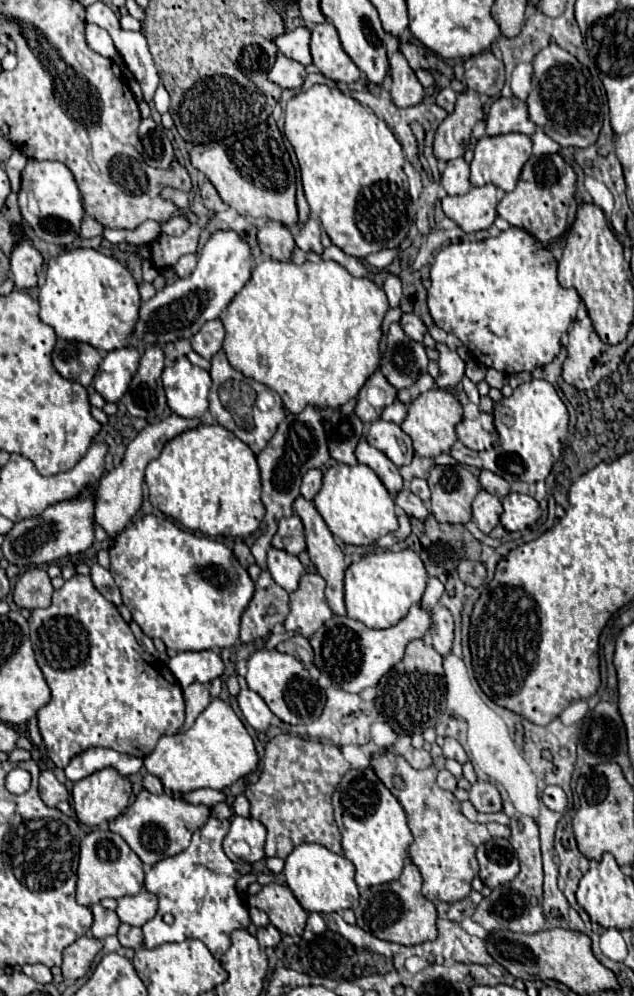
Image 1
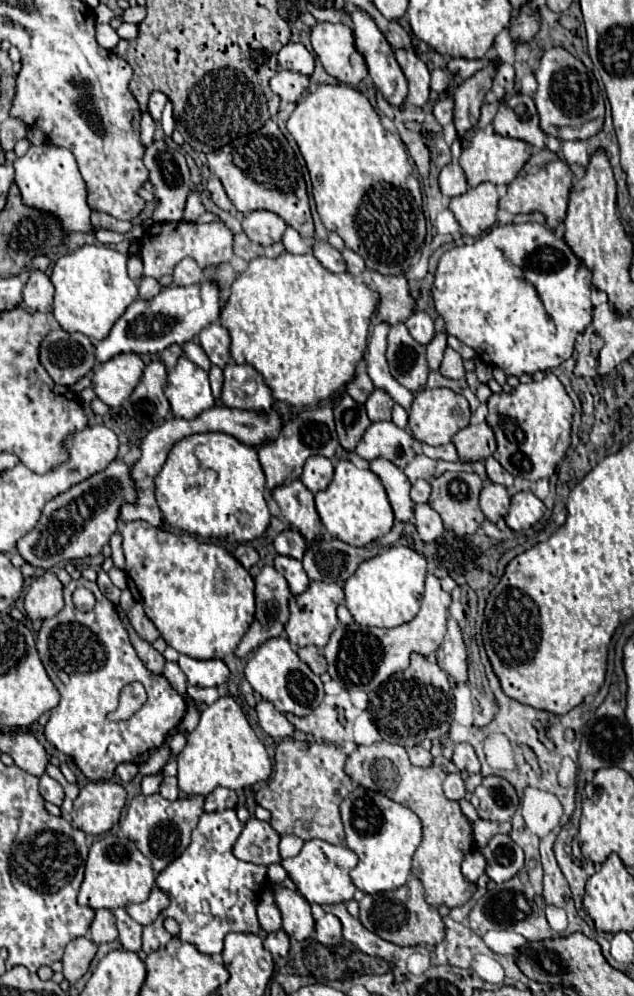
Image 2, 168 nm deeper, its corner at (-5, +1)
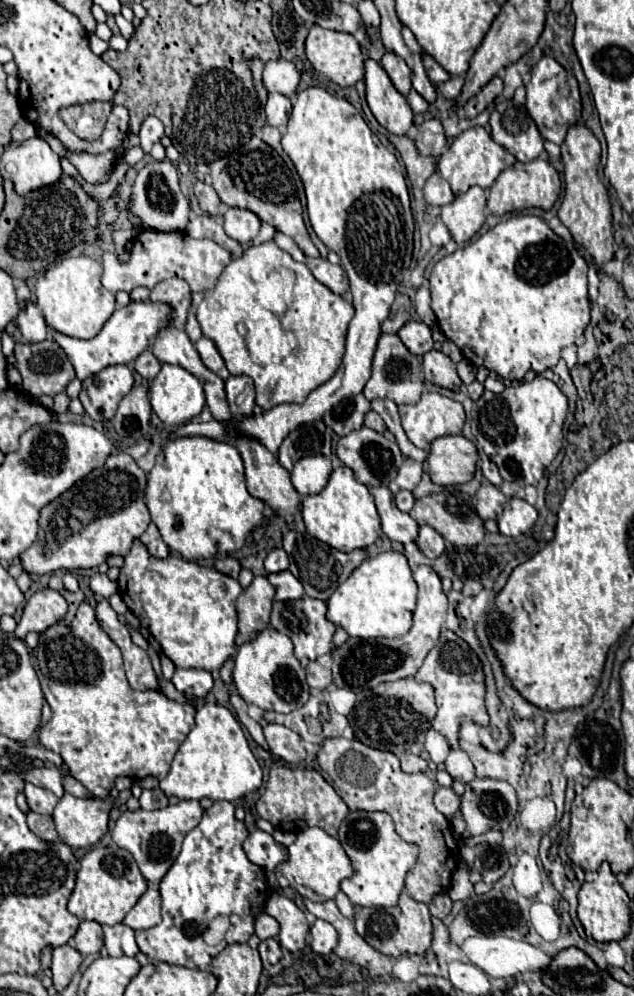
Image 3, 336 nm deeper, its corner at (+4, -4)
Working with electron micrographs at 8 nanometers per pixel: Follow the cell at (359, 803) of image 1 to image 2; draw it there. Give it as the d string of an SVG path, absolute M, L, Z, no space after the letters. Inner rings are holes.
M354 787L340 803L340 815L346 831L346 845L358 855L358 865L350 871L354 885L362 893L378 893L402 887L410 877L412 855L422 841L422 823L414 811L388 799L378 791Z

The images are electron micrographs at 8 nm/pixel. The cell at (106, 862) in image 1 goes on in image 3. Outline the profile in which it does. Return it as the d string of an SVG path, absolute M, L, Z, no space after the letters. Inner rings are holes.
M107 842L91 848L79 862L77 884L69 900L69 912L79 920L95 920L99 924L119 924L147 890L147 880L139 872L133 856L117 844Z

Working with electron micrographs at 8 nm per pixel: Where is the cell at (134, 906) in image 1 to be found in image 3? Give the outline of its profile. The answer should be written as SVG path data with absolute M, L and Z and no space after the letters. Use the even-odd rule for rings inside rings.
M147 888L139 902L129 910L123 920L133 930L147 930L161 922L161 896L157 888Z

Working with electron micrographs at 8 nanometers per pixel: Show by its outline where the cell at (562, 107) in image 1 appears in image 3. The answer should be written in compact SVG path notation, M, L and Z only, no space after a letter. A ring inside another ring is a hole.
M545 56L531 72L531 82L527 84L527 112L535 120L541 136L545 140L551 140L555 144L561 144L565 140L565 134L571 124L577 122L577 112L581 110L581 96L579 96L579 84L573 74L569 74L561 64L557 64L553 58Z

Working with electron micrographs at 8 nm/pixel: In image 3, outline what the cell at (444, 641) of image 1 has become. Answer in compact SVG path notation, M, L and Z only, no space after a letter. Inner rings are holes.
M443 630L437 646L429 652L425 658L425 664L415 674L417 682L427 682L435 688L435 700L437 700L437 714L433 718L433 728L441 732L449 746L457 746L459 728L463 720L469 720L479 726L489 726L489 714L485 706L485 672L483 664L477 662L473 650L465 640L461 640L455 632Z

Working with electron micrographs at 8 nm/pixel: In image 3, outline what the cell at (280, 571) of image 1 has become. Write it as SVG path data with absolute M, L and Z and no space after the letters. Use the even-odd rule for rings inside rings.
M289 570L269 574L269 582L275 586L275 600L297 600L305 596L301 582Z

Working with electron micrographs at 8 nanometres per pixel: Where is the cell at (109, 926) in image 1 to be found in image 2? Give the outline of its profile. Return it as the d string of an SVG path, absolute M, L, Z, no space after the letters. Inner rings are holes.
M98 909L96 911L96 917L94 917L92 927L90 927L90 937L98 945L114 941L118 937L116 919L114 919L114 915L112 915L110 909Z

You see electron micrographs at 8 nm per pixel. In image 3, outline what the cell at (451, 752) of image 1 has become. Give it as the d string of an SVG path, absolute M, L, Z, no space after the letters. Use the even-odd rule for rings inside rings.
M453 748L445 760L445 770L451 774L453 780L469 784L475 778L475 768L469 756L461 748Z

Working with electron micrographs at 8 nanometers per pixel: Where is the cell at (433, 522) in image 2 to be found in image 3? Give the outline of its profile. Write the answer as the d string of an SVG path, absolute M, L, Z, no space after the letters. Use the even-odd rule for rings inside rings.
M421 526L417 544L421 546L421 552L427 558L431 558L431 560L443 556L443 552L445 552L445 540L443 540L443 536L439 532L435 532L433 528L429 528L429 526Z

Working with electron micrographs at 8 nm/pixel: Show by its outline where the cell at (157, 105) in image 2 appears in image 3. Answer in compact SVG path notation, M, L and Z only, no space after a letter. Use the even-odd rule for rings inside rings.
M149 116L149 118L143 122L141 132L139 132L141 148L149 154L151 148L153 148L153 144L159 142L163 136L165 136L165 132L163 132L163 124L161 124L161 120L157 120L155 116Z

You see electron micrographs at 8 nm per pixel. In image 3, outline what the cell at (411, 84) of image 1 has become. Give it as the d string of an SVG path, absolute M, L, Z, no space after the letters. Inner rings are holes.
M387 52L387 54L381 58L381 66L383 66L383 70L387 72L389 80L393 82L393 86L395 86L403 96L407 96L409 90L411 90L411 70L407 68L405 60L401 60L399 56L395 56L393 52Z

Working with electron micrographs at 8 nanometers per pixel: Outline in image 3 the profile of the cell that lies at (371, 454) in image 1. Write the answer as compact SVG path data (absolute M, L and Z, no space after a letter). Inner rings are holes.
M377 486L377 488L371 488L371 494L375 498L375 506L381 518L383 534L393 542L401 542L401 544L415 542L419 534L419 524L407 512L401 512L393 504L393 494L389 492L389 488Z

